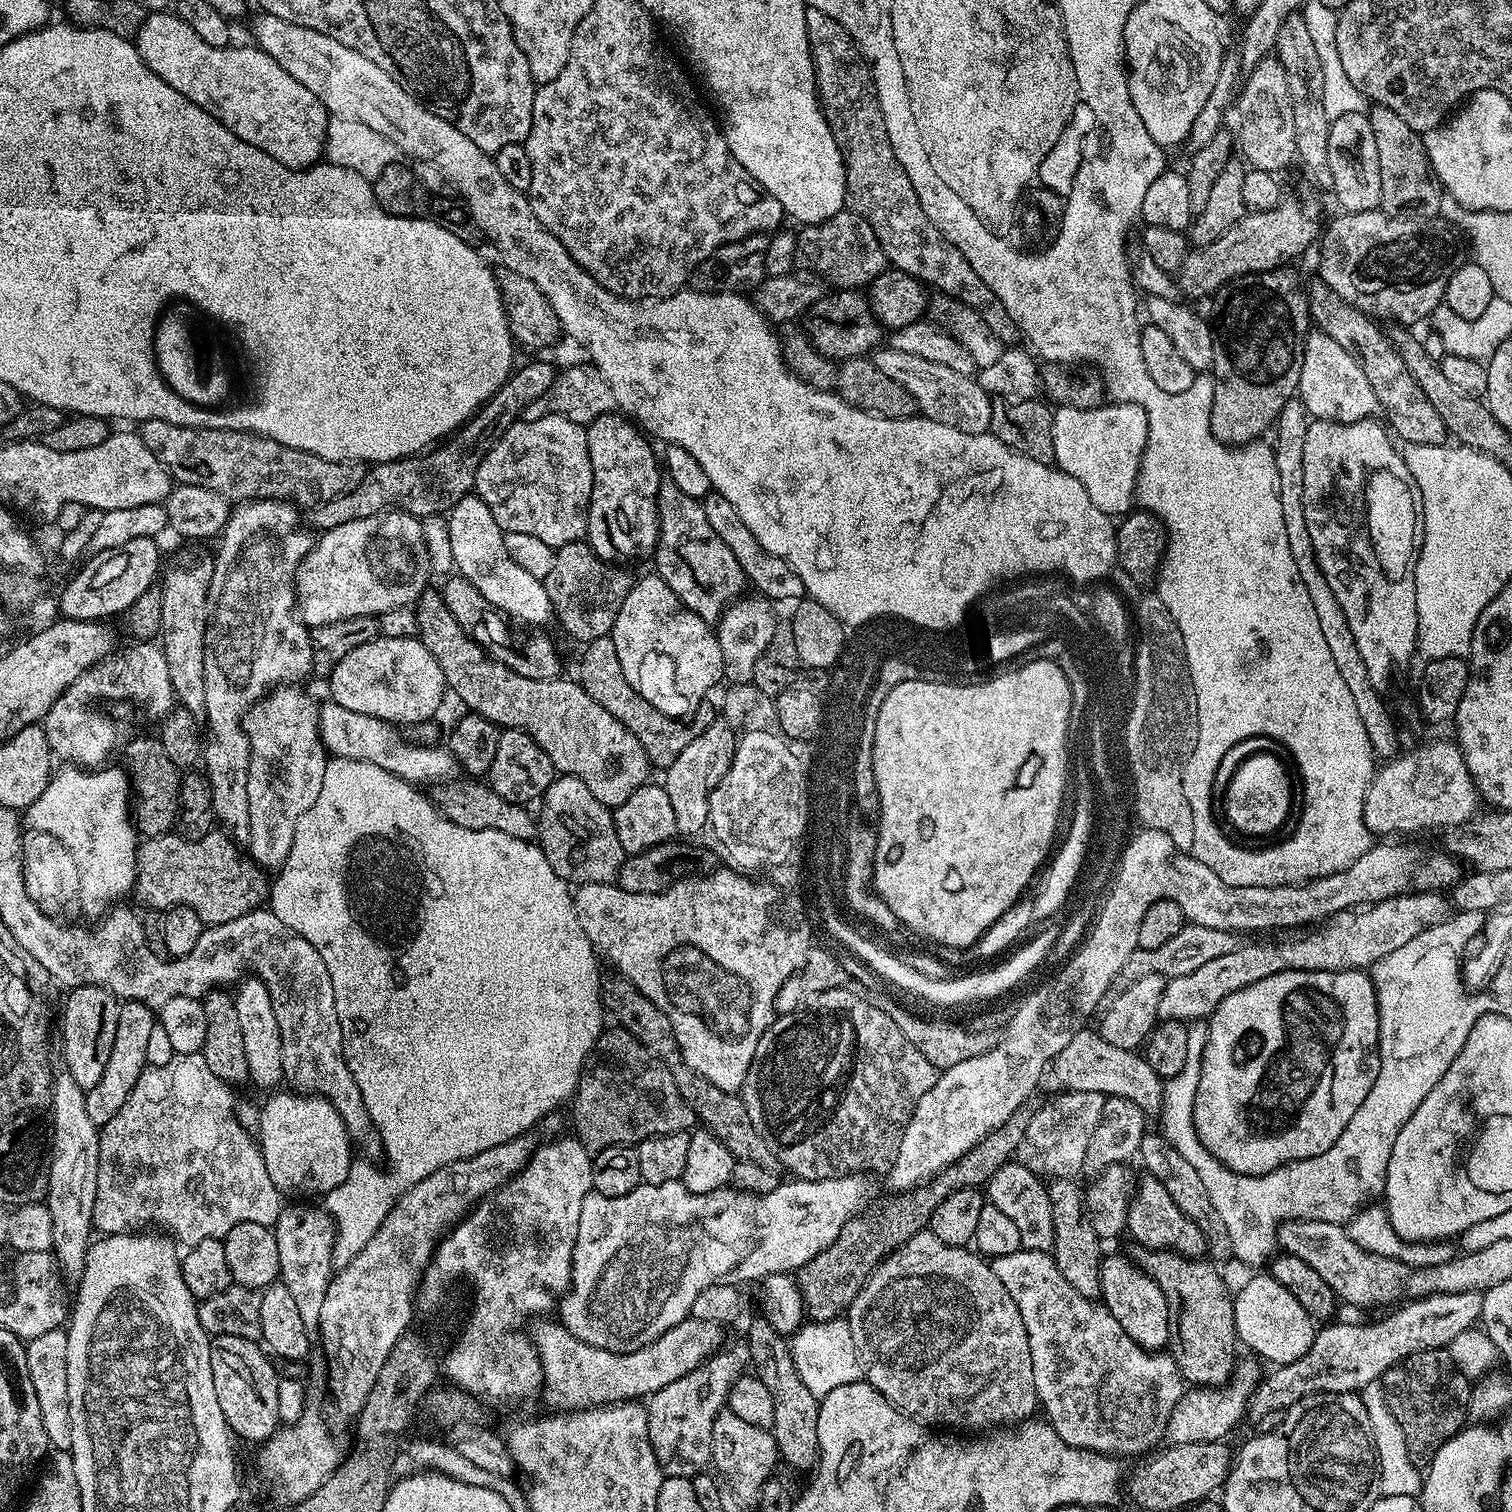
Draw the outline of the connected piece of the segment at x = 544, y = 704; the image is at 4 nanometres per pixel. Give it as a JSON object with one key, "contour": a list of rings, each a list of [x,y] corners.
{"contour":[[[432,591],[420,595],[415,609],[418,638],[438,662],[447,691],[451,695],[453,692],[467,711],[477,712],[501,729],[517,728],[530,734],[542,746],[557,773],[586,782],[590,794],[613,810],[622,806],[634,790],[649,783],[650,765],[642,742],[610,710],[602,710],[579,682],[565,678],[535,680],[510,670],[510,666],[498,662],[468,637],[454,614],[446,610],[443,595]]]}

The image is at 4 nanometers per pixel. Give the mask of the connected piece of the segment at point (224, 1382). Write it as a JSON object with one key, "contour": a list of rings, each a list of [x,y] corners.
{"contour":[[[232,1336],[211,1337],[210,1370],[214,1374],[214,1394],[218,1394],[218,1406],[226,1418],[229,1429],[244,1440],[263,1442],[268,1440],[281,1427],[278,1410],[278,1384],[280,1377],[276,1374],[276,1365],[269,1353],[257,1341]]]}

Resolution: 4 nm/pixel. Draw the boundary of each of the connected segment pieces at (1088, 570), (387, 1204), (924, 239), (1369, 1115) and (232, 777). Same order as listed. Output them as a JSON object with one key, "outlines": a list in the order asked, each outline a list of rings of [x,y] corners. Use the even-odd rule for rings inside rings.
{"outlines":[[[[264,12],[264,13],[263,13],[263,14],[260,14],[260,17],[258,17],[258,18],[257,18],[257,20],[256,20],[256,40],[254,40],[254,44],[255,44],[255,47],[257,47],[257,48],[260,48],[260,49],[261,49],[261,50],[262,50],[262,51],[263,51],[263,52],[265,52],[265,53],[266,53],[266,54],[270,54],[270,58],[274,58],[274,62],[278,62],[278,66],[282,66],[282,70],[286,70],[286,74],[290,74],[290,78],[294,78],[294,79],[295,79],[295,80],[297,80],[297,81],[298,81],[298,82],[302,82],[302,86],[306,86],[306,90],[310,90],[310,94],[314,94],[314,98],[318,98],[318,102],[319,102],[319,103],[320,103],[320,104],[321,104],[321,105],[322,105],[322,106],[323,106],[323,107],[324,107],[324,109],[325,109],[325,110],[327,110],[327,112],[328,112],[328,113],[329,113],[329,114],[331,114],[331,115],[334,115],[334,116],[341,116],[341,117],[342,117],[342,118],[354,118],[354,122],[362,122],[362,126],[370,126],[370,130],[378,130],[378,134],[382,134],[382,138],[390,138],[390,142],[391,142],[391,143],[392,143],[392,145],[393,145],[393,146],[395,146],[395,147],[396,147],[396,150],[397,150],[397,153],[400,153],[400,154],[403,154],[403,155],[404,155],[404,152],[405,152],[405,154],[406,154],[406,155],[408,155],[408,156],[412,156],[412,157],[411,157],[411,159],[412,159],[412,160],[413,160],[413,161],[420,161],[420,162],[422,162],[422,163],[429,163],[429,164],[430,164],[430,166],[434,166],[434,167],[436,167],[436,168],[437,168],[437,170],[438,170],[438,171],[440,171],[440,172],[441,172],[441,173],[442,173],[442,175],[444,175],[444,176],[445,176],[445,178],[447,178],[447,180],[448,180],[448,183],[449,183],[449,185],[451,185],[451,187],[452,187],[452,188],[453,188],[453,189],[454,189],[454,188],[455,188],[455,187],[456,187],[456,188],[457,188],[457,190],[458,190],[458,191],[460,191],[460,193],[458,193],[458,196],[459,196],[459,199],[460,199],[460,200],[461,200],[461,201],[463,201],[463,203],[465,203],[465,204],[467,204],[467,205],[468,205],[468,209],[470,209],[470,210],[471,210],[471,211],[472,211],[472,213],[473,213],[473,214],[474,214],[474,222],[478,222],[478,226],[479,226],[479,227],[480,227],[480,230],[481,230],[481,233],[482,233],[482,236],[483,236],[483,239],[484,239],[484,240],[485,240],[485,241],[487,241],[487,240],[489,240],[489,242],[490,242],[490,243],[492,243],[492,244],[493,244],[493,246],[494,246],[494,247],[496,247],[496,248],[497,248],[497,250],[498,250],[498,251],[500,251],[500,261],[499,261],[499,263],[500,263],[500,264],[501,264],[501,265],[503,265],[503,267],[505,267],[505,268],[509,268],[509,269],[510,269],[510,270],[514,270],[514,272],[515,272],[515,273],[517,273],[517,274],[522,274],[522,276],[523,276],[523,277],[525,277],[525,278],[530,278],[530,280],[531,280],[531,281],[532,281],[532,282],[534,282],[534,285],[535,285],[535,286],[538,286],[538,290],[540,290],[540,291],[541,291],[541,292],[542,292],[542,294],[543,294],[543,295],[544,295],[544,296],[545,296],[545,297],[546,297],[546,299],[548,299],[548,304],[549,304],[549,306],[550,306],[550,308],[552,308],[552,310],[553,310],[553,312],[554,312],[554,314],[555,314],[555,315],[556,315],[556,316],[557,316],[557,321],[558,321],[558,322],[559,322],[559,324],[560,324],[560,327],[561,327],[561,329],[563,329],[563,331],[564,331],[564,332],[565,332],[565,333],[567,333],[567,331],[568,331],[568,332],[569,332],[569,334],[570,334],[570,335],[572,335],[572,336],[573,336],[573,338],[574,338],[574,339],[576,339],[576,340],[577,340],[577,342],[578,342],[578,343],[580,343],[580,344],[581,344],[581,346],[582,346],[582,347],[584,347],[584,348],[585,348],[585,350],[586,350],[586,351],[588,351],[588,356],[587,356],[587,359],[588,359],[588,360],[589,360],[589,361],[591,361],[591,363],[593,363],[593,364],[595,364],[595,365],[596,365],[596,368],[597,368],[597,369],[598,369],[598,370],[599,370],[599,372],[600,372],[600,373],[601,373],[601,374],[602,374],[602,378],[606,378],[606,382],[607,382],[607,383],[608,383],[608,385],[609,385],[609,386],[610,386],[610,390],[611,390],[611,391],[612,391],[612,393],[613,393],[613,394],[614,394],[614,398],[615,398],[615,399],[616,399],[616,408],[617,408],[617,409],[619,409],[619,411],[620,411],[620,412],[621,412],[621,413],[623,413],[623,415],[625,415],[625,416],[627,416],[627,417],[629,417],[629,418],[631,418],[631,419],[632,419],[632,420],[633,420],[633,421],[635,421],[635,423],[636,423],[636,424],[637,424],[637,425],[639,425],[639,427],[640,427],[640,428],[641,428],[641,429],[643,429],[643,431],[644,431],[644,432],[645,432],[645,433],[647,433],[647,435],[648,435],[648,436],[649,436],[649,437],[652,437],[652,438],[655,438],[655,436],[657,436],[657,438],[658,438],[658,439],[660,439],[660,440],[664,440],[664,441],[663,441],[663,443],[664,443],[664,444],[665,444],[665,445],[669,445],[669,444],[673,444],[673,445],[674,445],[674,446],[682,446],[682,450],[687,450],[687,451],[688,451],[688,453],[689,453],[689,454],[690,454],[690,455],[692,455],[692,456],[693,456],[693,457],[694,457],[694,459],[696,459],[696,461],[698,461],[698,466],[702,466],[702,470],[706,470],[706,478],[710,478],[710,482],[711,482],[711,483],[712,483],[712,491],[713,491],[713,492],[717,492],[717,493],[718,493],[718,494],[722,494],[722,498],[726,498],[726,502],[730,502],[730,506],[734,506],[734,510],[736,510],[736,511],[737,511],[737,512],[738,512],[738,518],[742,518],[742,522],[746,522],[746,527],[747,527],[747,528],[749,528],[749,529],[750,529],[750,534],[754,534],[754,538],[758,538],[758,542],[759,542],[759,543],[760,543],[760,544],[761,544],[761,546],[762,546],[762,547],[763,547],[763,548],[764,548],[764,551],[765,551],[765,552],[769,552],[769,553],[770,553],[770,554],[774,554],[774,555],[775,555],[775,556],[781,556],[781,557],[782,557],[782,559],[784,559],[784,560],[786,560],[786,561],[788,561],[788,565],[790,565],[790,567],[792,567],[792,569],[793,569],[793,570],[794,570],[794,574],[798,574],[798,578],[802,578],[802,582],[803,582],[803,583],[804,583],[804,591],[805,591],[805,593],[807,593],[807,595],[808,595],[808,596],[809,596],[809,597],[811,597],[811,599],[814,599],[814,600],[816,600],[816,601],[818,601],[818,602],[819,602],[819,603],[820,603],[820,604],[821,604],[821,605],[822,605],[822,606],[826,606],[826,610],[830,610],[830,614],[834,614],[834,615],[835,615],[835,616],[839,616],[839,617],[840,617],[840,621],[843,621],[843,620],[845,620],[845,619],[847,619],[847,618],[849,618],[849,616],[860,616],[860,617],[868,617],[868,616],[872,616],[872,613],[878,613],[878,612],[886,612],[886,611],[894,611],[894,612],[901,612],[901,613],[904,613],[904,616],[909,616],[909,617],[911,617],[911,618],[912,618],[912,620],[916,620],[916,621],[919,621],[919,622],[920,622],[920,624],[927,624],[927,625],[931,625],[931,626],[933,626],[933,632],[935,632],[935,633],[936,633],[936,634],[942,634],[942,632],[944,632],[944,631],[945,631],[945,632],[944,632],[944,633],[947,633],[947,632],[948,632],[948,631],[949,631],[949,630],[956,630],[956,629],[959,629],[959,628],[956,628],[956,627],[958,627],[958,626],[959,626],[959,624],[960,624],[960,623],[962,623],[962,622],[963,622],[963,620],[964,620],[964,615],[966,615],[966,614],[967,614],[967,612],[968,612],[968,611],[970,611],[970,610],[971,610],[971,612],[972,612],[972,611],[973,611],[973,608],[974,608],[974,605],[975,605],[975,604],[976,604],[976,603],[977,603],[977,601],[978,601],[978,600],[980,600],[980,598],[981,598],[981,597],[983,597],[983,596],[985,596],[985,595],[987,595],[987,594],[988,594],[988,593],[989,593],[989,591],[990,591],[990,589],[991,589],[991,588],[992,588],[992,587],[993,587],[993,585],[995,585],[995,584],[996,584],[996,583],[994,583],[994,582],[995,582],[995,580],[1000,580],[1000,579],[1004,579],[1004,582],[1012,582],[1012,581],[1015,581],[1015,580],[1016,580],[1016,579],[1017,579],[1017,578],[1020,578],[1020,577],[1023,577],[1023,576],[1024,576],[1024,575],[1025,575],[1025,574],[1023,574],[1023,572],[1038,572],[1038,573],[1036,573],[1036,574],[1059,574],[1059,575],[1060,575],[1060,576],[1061,576],[1061,577],[1064,577],[1064,578],[1067,578],[1067,579],[1068,579],[1068,580],[1069,580],[1069,581],[1072,581],[1072,580],[1077,580],[1077,582],[1078,582],[1078,583],[1080,583],[1080,584],[1078,584],[1078,585],[1080,585],[1080,586],[1086,586],[1086,585],[1082,585],[1082,584],[1088,584],[1088,583],[1090,583],[1090,582],[1091,582],[1091,580],[1100,580],[1100,579],[1102,579],[1102,578],[1103,578],[1103,576],[1104,576],[1104,575],[1106,575],[1106,574],[1107,574],[1107,572],[1108,572],[1108,571],[1110,571],[1110,570],[1111,570],[1111,568],[1112,568],[1112,567],[1113,567],[1113,568],[1114,568],[1114,569],[1115,569],[1115,568],[1116,568],[1116,567],[1117,567],[1117,564],[1118,564],[1118,561],[1117,561],[1117,558],[1116,558],[1116,529],[1117,529],[1117,525],[1116,525],[1116,524],[1115,524],[1115,523],[1114,523],[1114,520],[1113,520],[1113,517],[1111,517],[1111,516],[1107,516],[1107,514],[1106,514],[1106,513],[1104,513],[1104,512],[1103,512],[1103,511],[1102,511],[1102,510],[1098,510],[1098,506],[1094,506],[1094,502],[1090,502],[1090,496],[1089,496],[1089,495],[1088,495],[1088,494],[1086,494],[1086,490],[1085,490],[1085,489],[1084,489],[1084,488],[1083,488],[1083,487],[1082,487],[1082,485],[1080,485],[1080,484],[1079,484],[1079,483],[1078,483],[1078,481],[1076,481],[1076,479],[1074,479],[1074,478],[1073,478],[1073,476],[1067,476],[1067,475],[1066,475],[1066,473],[1065,473],[1065,472],[1062,472],[1062,471],[1059,471],[1059,470],[1057,470],[1057,469],[1056,469],[1056,468],[1055,468],[1055,467],[1053,467],[1053,465],[1051,465],[1051,464],[1043,464],[1043,463],[1042,463],[1042,462],[1040,462],[1040,461],[1036,461],[1036,460],[1035,460],[1035,459],[1034,459],[1034,458],[1032,458],[1032,457],[1030,457],[1030,456],[1028,456],[1028,455],[1025,455],[1025,453],[1023,453],[1023,452],[1019,452],[1019,451],[1016,451],[1016,450],[1015,450],[1015,449],[1013,449],[1013,448],[1011,448],[1011,446],[1009,446],[1009,445],[1006,445],[1006,444],[1003,444],[1003,442],[1001,442],[1001,441],[1000,441],[1000,440],[999,440],[999,439],[998,439],[998,437],[996,437],[996,436],[994,436],[994,435],[992,435],[992,433],[991,433],[991,432],[990,432],[990,431],[986,431],[986,432],[983,432],[983,433],[982,433],[982,434],[966,434],[966,433],[965,433],[965,432],[963,432],[963,431],[962,431],[962,430],[954,430],[954,426],[942,426],[942,422],[934,422],[934,421],[933,421],[933,420],[930,420],[930,419],[928,419],[928,417],[927,417],[927,416],[925,416],[925,415],[923,415],[923,414],[917,414],[917,415],[914,415],[914,416],[907,416],[907,418],[906,418],[906,419],[904,419],[904,420],[891,420],[891,419],[890,419],[890,418],[886,418],[886,417],[885,417],[885,416],[877,416],[877,415],[875,415],[875,414],[873,414],[873,413],[870,413],[870,412],[862,412],[862,411],[860,411],[860,409],[858,409],[858,408],[856,408],[856,407],[855,407],[855,406],[854,406],[854,405],[852,405],[852,404],[847,404],[847,403],[846,403],[846,401],[844,401],[844,399],[843,399],[843,398],[842,398],[842,397],[841,397],[841,396],[839,396],[839,395],[838,395],[838,394],[837,394],[837,393],[836,393],[836,392],[835,392],[835,391],[830,391],[830,392],[823,392],[823,391],[822,391],[822,390],[818,390],[818,389],[817,389],[817,388],[812,388],[812,387],[810,387],[810,385],[809,385],[809,384],[807,384],[807,383],[806,383],[806,382],[802,382],[802,381],[801,381],[801,380],[800,380],[800,379],[799,379],[799,378],[798,378],[798,377],[796,377],[796,376],[795,376],[795,375],[794,375],[794,373],[792,373],[792,372],[791,372],[791,370],[790,370],[790,369],[788,369],[788,367],[787,367],[787,366],[786,366],[786,362],[785,362],[785,361],[784,361],[784,355],[783,355],[783,354],[782,354],[782,350],[781,350],[781,349],[780,349],[780,337],[779,337],[779,335],[778,335],[778,332],[777,332],[777,329],[776,329],[776,328],[775,328],[775,327],[773,327],[773,325],[772,325],[772,324],[771,324],[771,323],[770,323],[770,322],[769,322],[769,320],[767,320],[767,319],[766,319],[766,317],[764,317],[764,316],[763,316],[763,314],[762,314],[762,313],[761,313],[761,312],[760,312],[760,309],[759,309],[759,308],[757,308],[757,307],[756,307],[756,305],[755,305],[755,303],[753,303],[753,301],[752,301],[752,300],[751,300],[751,299],[749,299],[749,297],[748,297],[748,296],[747,296],[747,295],[744,295],[744,294],[741,294],[741,293],[739,293],[739,292],[726,292],[726,291],[723,291],[723,290],[695,290],[695,291],[696,291],[696,292],[688,292],[688,291],[689,291],[689,290],[681,290],[681,291],[679,291],[679,292],[675,292],[675,294],[674,294],[674,295],[672,295],[672,296],[666,296],[666,297],[663,297],[663,298],[649,298],[649,299],[646,299],[646,300],[638,300],[638,301],[634,301],[634,300],[628,300],[628,299],[626,299],[626,298],[625,298],[625,296],[619,296],[619,295],[618,295],[618,294],[614,294],[614,293],[613,293],[613,292],[612,292],[612,291],[610,291],[610,289],[609,289],[609,288],[603,288],[603,287],[602,287],[602,286],[601,286],[601,285],[600,285],[600,283],[598,283],[598,281],[596,281],[596,279],[594,279],[594,277],[592,277],[592,276],[591,276],[591,275],[590,275],[590,274],[589,274],[589,273],[588,273],[588,272],[587,272],[587,271],[586,271],[586,270],[585,270],[585,268],[584,268],[584,267],[582,267],[582,265],[580,265],[580,264],[579,264],[579,263],[578,263],[578,262],[574,262],[574,258],[573,258],[573,257],[572,257],[572,256],[571,256],[571,254],[570,254],[570,253],[569,253],[569,252],[568,252],[568,251],[567,251],[567,250],[566,250],[566,246],[562,246],[562,242],[558,242],[558,238],[554,238],[554,234],[550,234],[550,233],[549,233],[549,232],[548,232],[548,231],[547,231],[547,230],[546,230],[546,226],[542,226],[542,222],[538,222],[538,218],[537,218],[537,217],[536,217],[536,215],[535,215],[535,214],[534,214],[534,210],[533,210],[533,209],[532,209],[532,204],[531,204],[531,202],[529,202],[529,200],[528,200],[528,197],[527,197],[527,195],[525,195],[525,193],[523,193],[523,192],[519,192],[519,191],[518,191],[518,190],[514,190],[514,186],[510,186],[510,182],[506,182],[506,178],[502,178],[502,174],[501,174],[501,173],[500,173],[500,171],[498,171],[498,166],[497,166],[497,165],[496,165],[496,161],[495,161],[495,159],[493,159],[493,157],[492,157],[492,156],[491,156],[491,155],[489,155],[489,153],[486,153],[486,152],[483,152],[483,151],[482,151],[482,150],[478,150],[478,146],[474,146],[474,142],[470,142],[470,138],[466,138],[466,134],[462,134],[462,130],[458,130],[458,126],[454,126],[454,125],[453,125],[453,124],[451,124],[451,122],[449,122],[449,120],[448,120],[448,119],[447,119],[447,118],[445,118],[445,116],[440,116],[440,115],[438,115],[438,114],[437,114],[437,112],[433,112],[433,111],[432,111],[432,109],[431,109],[431,108],[429,108],[429,107],[428,107],[428,105],[427,105],[427,103],[424,103],[424,102],[421,102],[421,101],[420,101],[420,100],[419,100],[419,99],[417,99],[417,97],[415,97],[415,96],[412,96],[412,95],[411,95],[411,94],[409,94],[409,92],[407,92],[407,91],[406,91],[406,90],[405,90],[405,88],[403,88],[403,87],[402,87],[402,86],[398,86],[398,82],[394,82],[394,78],[390,78],[390,74],[386,74],[386,70],[382,70],[382,66],[378,66],[378,62],[370,62],[370,58],[366,58],[366,54],[358,54],[358,50],[350,50],[350,46],[342,46],[342,42],[334,42],[334,38],[330,38],[330,37],[329,37],[329,36],[327,36],[327,35],[326,35],[326,34],[322,34],[322,33],[321,33],[321,32],[319,32],[319,31],[318,31],[318,30],[314,30],[314,29],[313,29],[313,28],[307,28],[307,27],[306,27],[306,26],[298,26],[298,25],[297,25],[297,24],[295,24],[295,23],[294,23],[294,22],[286,22],[286,21],[285,21],[285,20],[283,20],[283,19],[282,19],[282,18],[278,18],[278,17],[277,17],[277,16],[275,16],[275,15],[274,15],[274,14],[270,14],[270,13],[269,13],[269,12]],[[874,562],[880,562],[880,564],[882,564],[882,566],[878,566],[878,568],[880,568],[880,570],[878,570],[878,572],[876,572],[876,570],[874,570]],[[896,562],[906,562],[906,564],[916,564],[916,566],[910,566],[910,568],[912,568],[912,570],[910,570],[910,568],[908,568],[908,578],[910,578],[910,576],[916,576],[916,580],[914,580],[914,582],[910,582],[910,580],[908,580],[908,582],[902,582],[902,584],[898,584],[898,582],[900,582],[900,580],[892,580],[892,584],[888,584],[888,588],[886,588],[886,572],[890,572],[890,564],[896,564]]],[[[353,1159],[346,1180],[325,1194],[324,1208],[336,1225],[334,1256],[337,1261],[348,1260],[353,1253],[362,1250],[370,1238],[374,1238],[375,1232],[404,1192],[405,1180],[394,1171],[385,1172],[368,1160]]],[[[806,7],[806,34],[812,47],[820,108],[844,159],[844,202],[847,211],[870,222],[870,230],[874,230],[882,246],[885,261],[895,271],[910,274],[915,280],[933,289],[936,287],[937,293],[970,306],[983,318],[986,326],[990,326],[1000,344],[1019,345],[1021,330],[1014,318],[1010,318],[1006,306],[998,302],[998,294],[994,294],[994,290],[990,290],[990,286],[986,286],[986,282],[974,274],[974,266],[966,262],[966,254],[962,254],[962,250],[958,250],[958,246],[947,240],[938,226],[926,218],[926,210],[922,210],[922,202],[918,202],[918,194],[914,194],[914,186],[906,170],[902,170],[894,154],[894,146],[890,146],[871,67],[860,55],[850,33],[834,18],[830,18],[830,14]]],[[[1461,911],[1443,924],[1420,932],[1418,938],[1410,938],[1406,946],[1372,965],[1370,975],[1380,1019],[1378,1078],[1370,1094],[1366,1094],[1366,1102],[1362,1102],[1354,1118],[1350,1118],[1346,1130],[1338,1134],[1338,1142],[1334,1142],[1324,1156],[1306,1161],[1308,1172],[1300,1172],[1301,1165],[1296,1162],[1283,1164],[1265,1176],[1239,1176],[1231,1172],[1204,1148],[1192,1122],[1192,1104],[1180,1096],[1165,1095],[1158,1108],[1158,1131],[1194,1166],[1202,1186],[1206,1186],[1210,1206],[1218,1210],[1218,1218],[1222,1218],[1230,1234],[1235,1259],[1244,1264],[1260,1264],[1272,1251],[1277,1251],[1277,1229],[1285,1222],[1347,1222],[1363,1204],[1383,1193],[1394,1138],[1398,1138],[1402,1126],[1406,1126],[1414,1110],[1418,1110],[1426,1094],[1436,1085],[1432,1070],[1416,1070],[1416,1064],[1410,1064],[1410,1056],[1416,1056],[1416,1048],[1436,1046],[1450,1050],[1461,1042],[1462,1037],[1454,1032],[1456,1024],[1464,1024],[1463,1008],[1456,1008],[1454,965],[1470,938],[1473,919],[1473,913]],[[1432,1036],[1440,1040],[1432,1040]]],[[[250,500],[240,502],[233,507],[232,515],[228,517],[224,531],[218,537],[220,549],[214,552],[212,566],[212,581],[208,591],[208,625],[206,626],[206,638],[204,639],[204,661],[206,662],[206,714],[202,717],[206,725],[206,739],[202,744],[202,768],[208,773],[210,782],[210,794],[214,798],[214,810],[219,827],[230,830],[231,835],[237,841],[244,842],[248,839],[248,827],[250,826],[250,794],[246,794],[246,782],[250,770],[250,742],[248,735],[244,733],[244,715],[249,712],[256,702],[268,695],[273,688],[285,684],[296,684],[304,675],[312,672],[312,638],[310,629],[298,615],[296,606],[296,571],[312,549],[314,536],[307,527],[300,528],[302,524],[302,512],[295,503],[286,500]]]]}

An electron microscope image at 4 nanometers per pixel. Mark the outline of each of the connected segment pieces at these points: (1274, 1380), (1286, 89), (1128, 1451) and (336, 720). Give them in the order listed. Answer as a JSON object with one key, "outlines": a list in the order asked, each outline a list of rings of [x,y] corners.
{"outlines":[[[[1478,1291],[1447,1292],[1446,1294],[1415,1297],[1399,1305],[1394,1313],[1372,1324],[1336,1324],[1328,1322],[1317,1331],[1314,1342],[1302,1358],[1281,1364],[1263,1377],[1249,1398],[1247,1415],[1255,1418],[1271,1412],[1283,1413],[1302,1398],[1316,1392],[1358,1392],[1360,1388],[1377,1383],[1390,1366],[1404,1360],[1412,1353],[1427,1348],[1443,1349],[1462,1331],[1471,1329],[1480,1319],[1483,1295]]],[[[1275,55],[1267,56],[1247,73],[1238,92],[1234,112],[1235,108],[1235,143],[1238,145],[1243,163],[1248,168],[1280,174],[1283,168],[1294,164],[1297,159],[1294,142],[1294,106],[1290,102],[1290,86],[1286,82],[1286,70],[1282,70],[1280,61]]],[[[1021,1250],[994,1256],[990,1265],[998,1276],[998,1282],[1006,1286],[1010,1298],[1014,1298],[1022,1314],[1030,1342],[1036,1398],[1058,1438],[1062,1438],[1062,1442],[1071,1448],[1103,1452],[1113,1458],[1132,1456],[1146,1448],[1155,1449],[1155,1444],[1165,1439],[1170,1414],[1186,1391],[1185,1379],[1180,1376],[1171,1355],[1138,1346],[1138,1342],[1134,1342],[1130,1334],[1118,1326],[1103,1303],[1078,1294],[1078,1290],[1062,1278],[1055,1259],[1048,1252]]],[[[331,702],[321,703],[319,709],[320,740],[333,757],[373,764],[417,786],[431,786],[453,779],[457,775],[458,765],[447,747],[399,744],[392,733],[395,732],[393,725],[387,720],[380,720],[370,714],[354,714],[354,710],[346,710],[346,706],[338,706]]]]}

